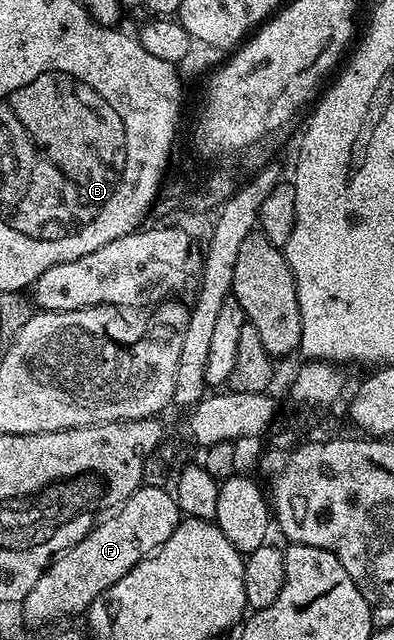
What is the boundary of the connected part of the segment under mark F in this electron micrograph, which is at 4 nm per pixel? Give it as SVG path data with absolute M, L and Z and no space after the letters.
M141 484L129 497L122 502L111 515L96 522L96 526L74 547L61 553L51 565L45 569L43 575L30 587L30 591L22 602L24 617L28 621L60 621L71 613L87 614L88 608L102 595L102 591L109 589L130 567L134 567L143 557L150 556L170 539L170 535L180 526L182 514L175 496L167 488L159 485Z

